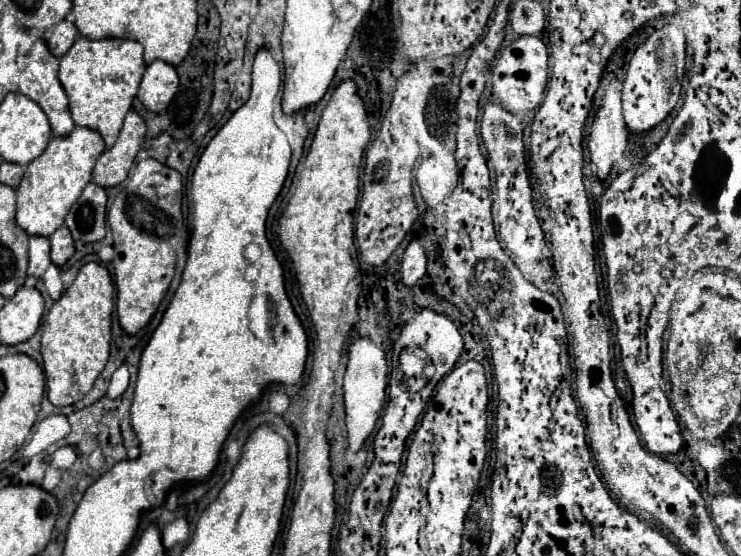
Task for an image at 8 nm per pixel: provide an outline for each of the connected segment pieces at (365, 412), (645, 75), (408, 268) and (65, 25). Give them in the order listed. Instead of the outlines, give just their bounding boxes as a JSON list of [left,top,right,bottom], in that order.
[[344,339,388,451],[622,25,686,133],[402,239,426,285],[46,21,78,57]]

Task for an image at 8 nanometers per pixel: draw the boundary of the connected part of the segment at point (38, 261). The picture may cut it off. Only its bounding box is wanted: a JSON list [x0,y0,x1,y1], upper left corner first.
[28,237,50,279]

